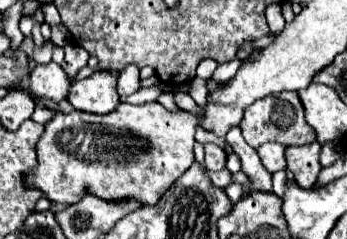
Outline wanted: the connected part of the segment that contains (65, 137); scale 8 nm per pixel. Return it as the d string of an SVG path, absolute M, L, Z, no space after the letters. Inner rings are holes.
M148 102L140 106L132 104L120 104L110 114L88 114L80 110L72 110L70 114L56 112L54 118L46 124L46 132L42 140L38 142L38 168L26 176L26 184L32 188L38 188L44 192L44 196L52 202L62 204L76 204L86 194L100 196L104 200L122 200L122 198L136 198L144 206L152 206L160 200L160 196L176 182L178 176L182 176L194 162L194 130L196 130L198 118L190 112L166 112L162 104ZM128 134L136 138L130 142L126 150L132 154L124 154L124 150L116 146L116 136Z

